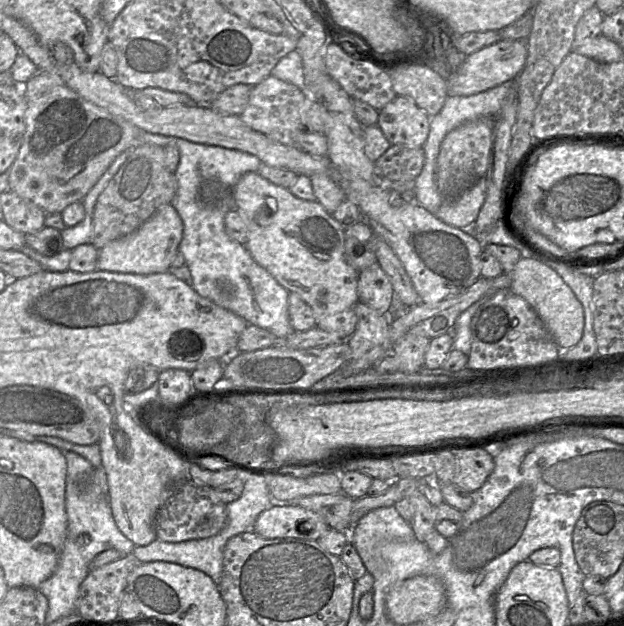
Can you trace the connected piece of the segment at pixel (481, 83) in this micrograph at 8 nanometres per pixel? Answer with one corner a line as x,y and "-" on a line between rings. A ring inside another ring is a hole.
499,40
464,58
461,66
447,80
448,96
469,96
515,80
527,59
526,40

